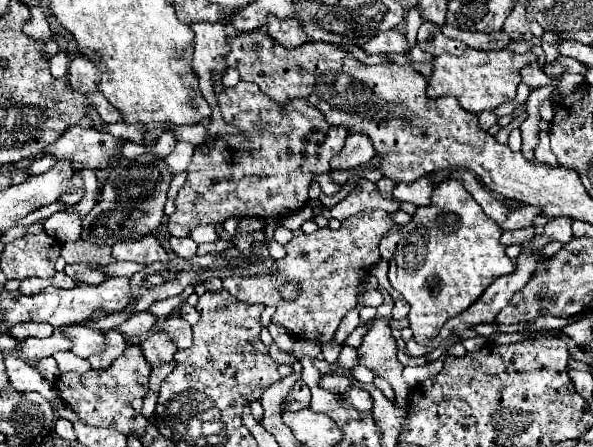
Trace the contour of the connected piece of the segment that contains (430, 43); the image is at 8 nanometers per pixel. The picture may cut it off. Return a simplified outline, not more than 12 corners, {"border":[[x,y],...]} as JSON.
{"border":[[433,23],[419,27],[417,43],[433,57],[461,55],[465,43],[445,37]]}

